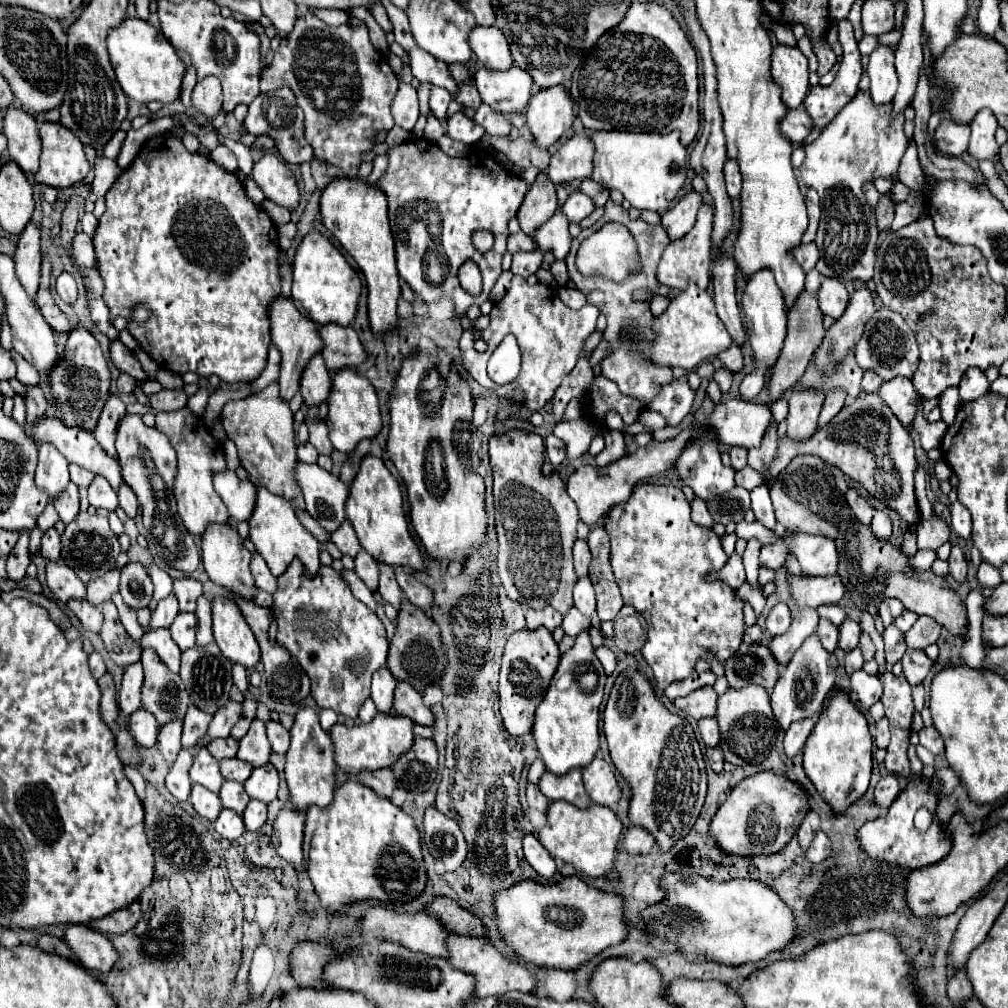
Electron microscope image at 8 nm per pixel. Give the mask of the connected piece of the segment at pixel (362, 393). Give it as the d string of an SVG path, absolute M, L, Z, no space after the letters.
M339 369L333 373L331 379L331 393L327 399L327 425L329 425L329 439L337 451L351 453L355 445L365 437L375 437L381 429L381 415L379 415L379 401L373 385L367 377L359 375L355 369Z

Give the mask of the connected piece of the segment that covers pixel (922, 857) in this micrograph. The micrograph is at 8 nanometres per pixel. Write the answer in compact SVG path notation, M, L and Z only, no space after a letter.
M911 781L907 789L899 795L899 799L889 807L885 817L877 817L875 821L865 823L857 831L857 843L861 851L867 853L871 859L893 863L905 871L915 871L915 869L939 863L949 853L949 839L945 839L937 819L935 823L931 823L931 827L925 833L919 833L913 825L913 815L917 813L917 809L921 809L923 805L935 805L935 803L937 803L937 795L929 785L925 785L923 781Z

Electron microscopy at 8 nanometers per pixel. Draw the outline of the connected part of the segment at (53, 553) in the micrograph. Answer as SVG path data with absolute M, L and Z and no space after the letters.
M49 529L43 533L43 539L41 539L41 555L47 559L47 561L59 561L59 533L55 529Z

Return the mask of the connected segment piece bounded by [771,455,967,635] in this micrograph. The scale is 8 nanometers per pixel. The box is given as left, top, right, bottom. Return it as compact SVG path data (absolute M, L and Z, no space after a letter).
M813 455L795 457L789 463L789 467L779 473L777 483L773 483L771 501L777 521L783 523L787 531L823 535L835 541L839 553L837 575L841 577L847 595L859 609L867 607L869 613L875 615L883 599L897 597L905 605L905 609L917 615L933 617L937 623L945 625L953 635L965 633L965 605L961 603L957 593L953 593L947 587L943 577L937 577L931 571L915 575L907 567L909 557L905 557L899 547L893 547L891 543L877 545L877 539L873 539L871 529L861 527L861 523L853 519L853 513L845 503L845 497L835 487L835 479L829 471L829 465L823 459Z

